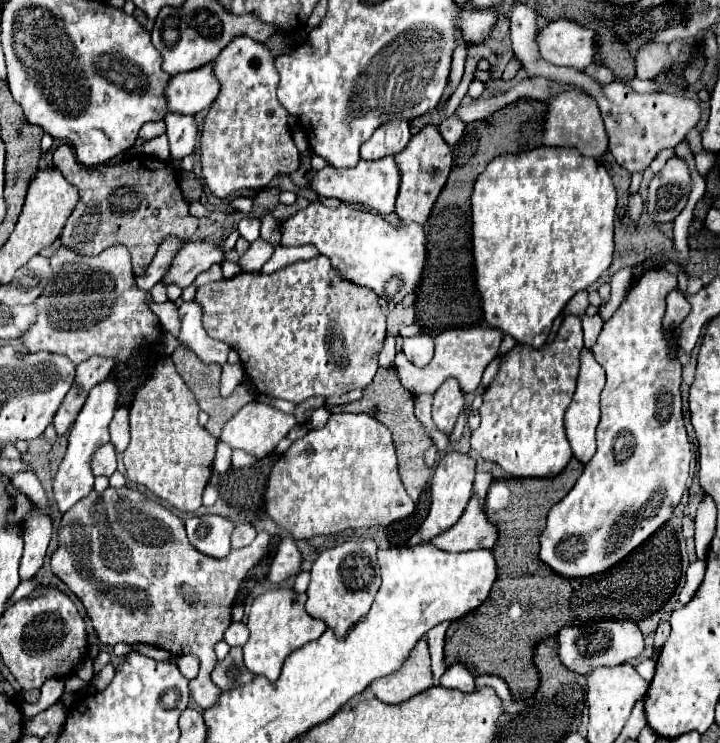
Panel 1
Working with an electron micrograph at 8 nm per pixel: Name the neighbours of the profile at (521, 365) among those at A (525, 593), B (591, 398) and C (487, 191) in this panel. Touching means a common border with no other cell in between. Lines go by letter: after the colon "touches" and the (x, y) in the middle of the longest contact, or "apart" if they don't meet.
A: touches (541, 477)
B: touches (569, 404)
C: touches (531, 346)

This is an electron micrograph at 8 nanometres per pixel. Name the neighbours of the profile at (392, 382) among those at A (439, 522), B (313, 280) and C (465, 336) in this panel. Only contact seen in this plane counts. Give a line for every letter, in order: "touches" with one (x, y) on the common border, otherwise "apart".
A: touches (430, 478)
B: touches (374, 375)
C: touches (401, 382)

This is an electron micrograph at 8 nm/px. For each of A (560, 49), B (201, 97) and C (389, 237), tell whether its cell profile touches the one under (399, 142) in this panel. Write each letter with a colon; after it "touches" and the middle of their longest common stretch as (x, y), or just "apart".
A: apart
B: apart
C: apart

